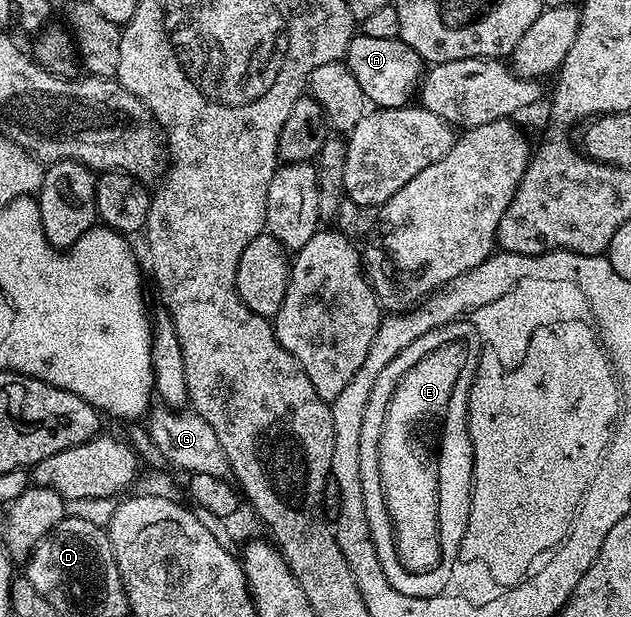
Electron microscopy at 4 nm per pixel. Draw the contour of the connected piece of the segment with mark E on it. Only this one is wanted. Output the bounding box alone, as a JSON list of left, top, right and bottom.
[360,332,472,592]

